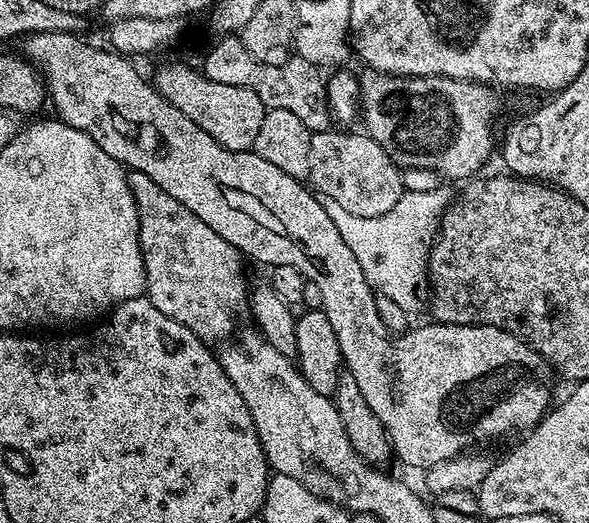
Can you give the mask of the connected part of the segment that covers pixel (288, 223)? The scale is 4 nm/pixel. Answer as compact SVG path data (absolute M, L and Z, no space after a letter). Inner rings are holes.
M33 32L24 41L24 44L24 59L28 60L41 73L48 99L51 101L51 108L53 104L54 110L57 111L54 113L64 124L71 125L75 130L83 130L91 138L95 138L95 142L99 142L99 146L103 146L103 150L107 150L107 154L111 154L111 158L115 158L120 164L125 165L126 169L147 174L147 178L151 178L151 182L163 186L163 190L167 190L167 194L171 194L171 198L175 198L175 202L187 206L187 210L191 210L191 214L195 214L195 218L203 218L203 222L207 222L207 226L211 226L211 230L215 230L215 234L219 234L219 238L231 242L231 246L235 246L242 257L249 259L250 256L251 259L258 260L259 263L265 264L264 266L269 268L295 266L295 270L299 270L299 274L303 274L306 282L314 284L318 288L319 294L322 295L320 311L324 312L327 322L331 322L331 330L335 330L335 338L339 342L344 371L351 373L352 377L355 378L355 383L359 385L364 401L367 402L368 406L371 406L371 410L375 412L379 422L384 426L389 443L392 445L392 455L396 459L401 459L407 467L424 470L435 466L435 462L447 462L451 458L476 449L481 446L477 444L487 443L489 436L505 436L508 432L524 433L538 424L544 418L545 413L549 411L551 407L549 399L553 396L553 384L549 381L549 372L551 376L549 361L544 360L534 348L524 344L518 336L504 332L502 328L486 324L428 322L429 324L423 325L422 328L410 327L407 334L390 332L387 326L383 326L383 322L379 318L377 296L367 282L363 269L359 267L355 253L351 251L351 246L347 246L347 242L343 242L343 238L339 235L339 229L335 227L335 222L331 222L327 210L323 210L320 199L302 181L291 178L291 174L283 174L283 170L277 169L272 162L259 158L257 152L252 150L236 152L235 150L227 150L227 146L219 146L219 142L215 142L215 138L211 138L211 134L207 134L207 130L199 130L199 126L195 126L195 122L191 122L191 118L187 118L187 114L183 114L183 110L175 110L175 106L171 106L171 102L167 102L167 98L158 94L152 83L141 77L141 72L133 65L136 63L132 59L105 46L96 48L95 45L80 40L73 32Z

